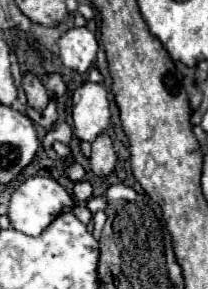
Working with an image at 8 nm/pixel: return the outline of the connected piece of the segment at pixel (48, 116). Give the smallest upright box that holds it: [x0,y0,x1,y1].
[31,101,57,129]

